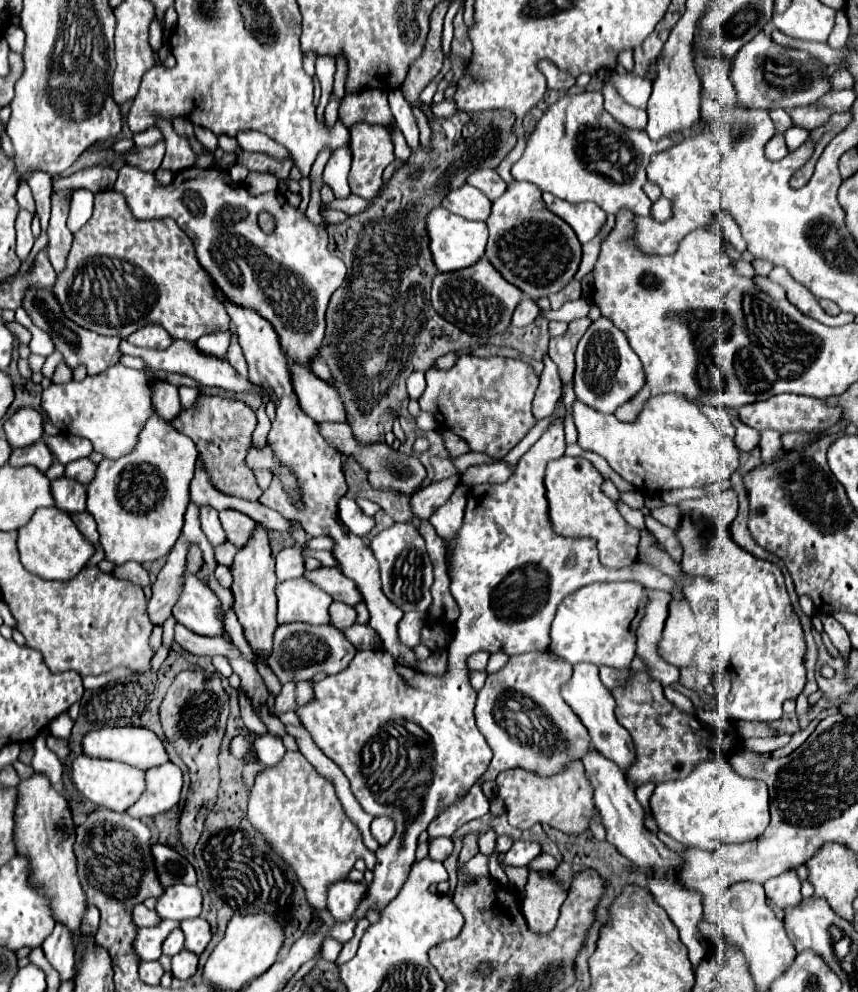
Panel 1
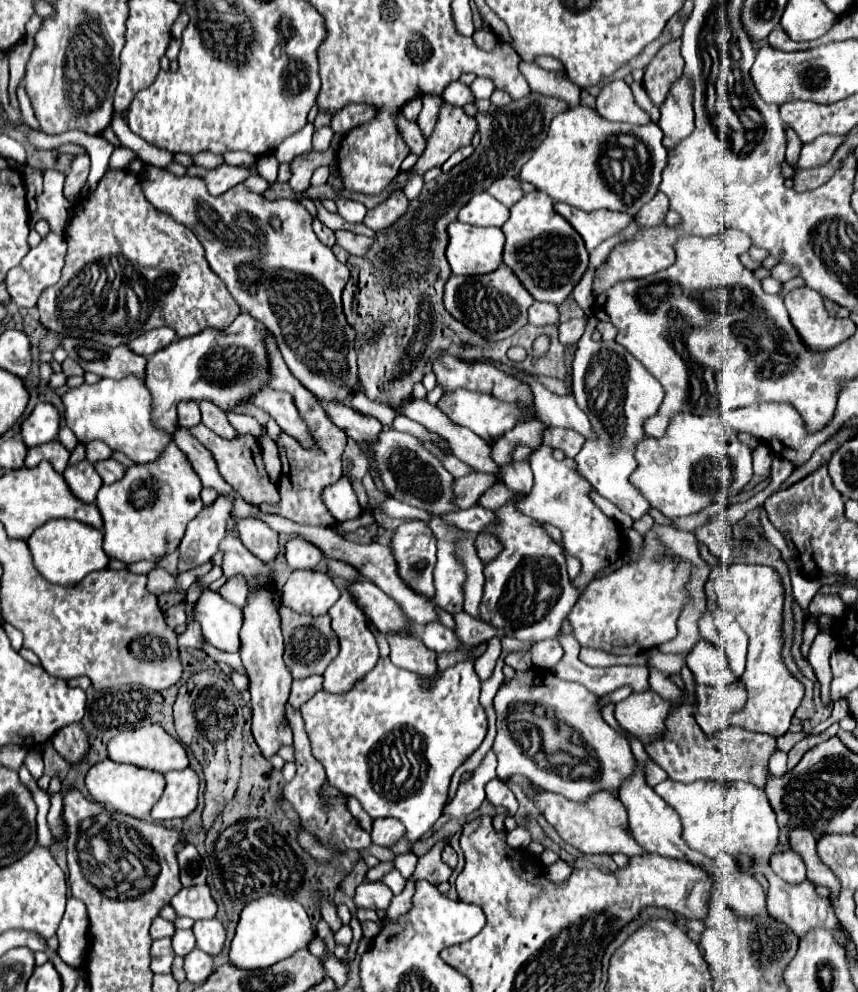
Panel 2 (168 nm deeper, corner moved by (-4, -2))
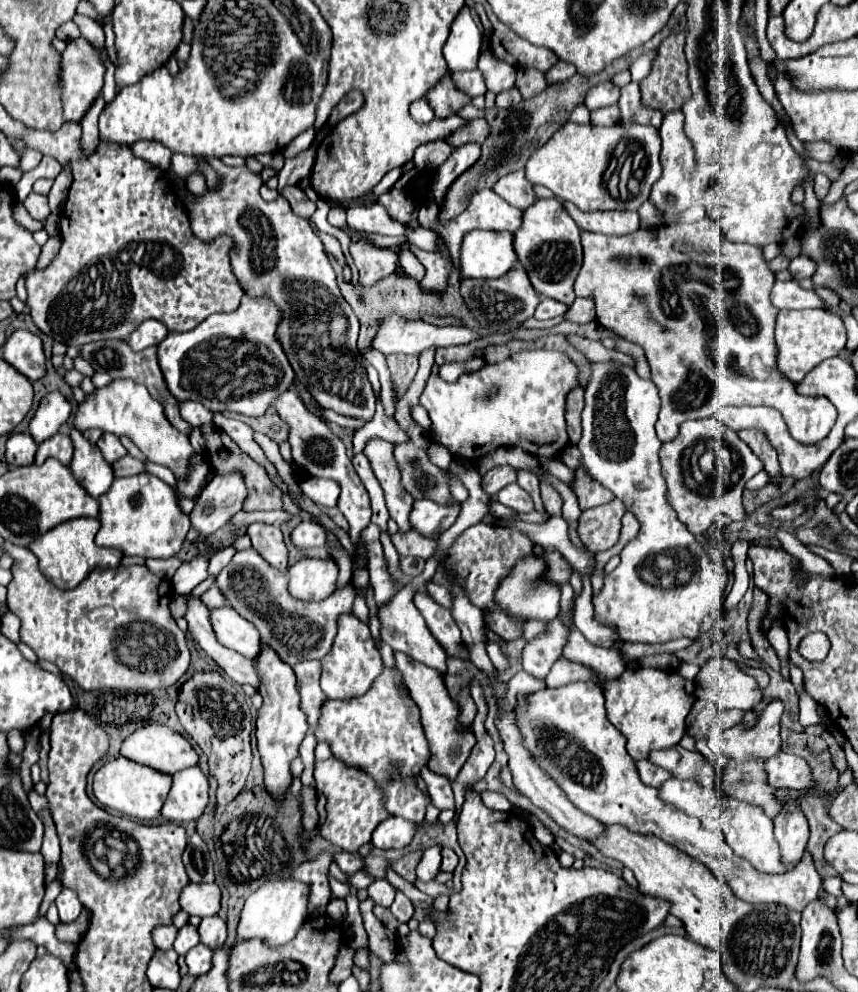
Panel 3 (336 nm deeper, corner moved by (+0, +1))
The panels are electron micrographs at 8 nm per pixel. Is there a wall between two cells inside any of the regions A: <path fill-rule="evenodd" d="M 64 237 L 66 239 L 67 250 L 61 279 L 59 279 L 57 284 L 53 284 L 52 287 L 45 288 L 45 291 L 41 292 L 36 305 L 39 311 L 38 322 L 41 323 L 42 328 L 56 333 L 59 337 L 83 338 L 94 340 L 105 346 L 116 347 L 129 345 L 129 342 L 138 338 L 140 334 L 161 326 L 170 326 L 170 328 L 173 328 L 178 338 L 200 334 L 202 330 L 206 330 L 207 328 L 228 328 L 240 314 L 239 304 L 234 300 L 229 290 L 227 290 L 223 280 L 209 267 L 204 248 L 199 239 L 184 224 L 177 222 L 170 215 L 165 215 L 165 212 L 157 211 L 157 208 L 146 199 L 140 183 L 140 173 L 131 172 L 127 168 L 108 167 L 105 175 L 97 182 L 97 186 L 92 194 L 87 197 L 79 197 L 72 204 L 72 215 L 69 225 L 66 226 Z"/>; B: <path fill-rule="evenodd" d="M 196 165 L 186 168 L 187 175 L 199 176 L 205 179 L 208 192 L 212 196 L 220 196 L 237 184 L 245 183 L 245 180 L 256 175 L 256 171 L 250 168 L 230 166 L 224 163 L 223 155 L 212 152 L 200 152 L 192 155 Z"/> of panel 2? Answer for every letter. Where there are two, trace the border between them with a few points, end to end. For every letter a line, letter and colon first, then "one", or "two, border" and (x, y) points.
A: one
B: two, border (224, 163), (212, 169), (196, 165)

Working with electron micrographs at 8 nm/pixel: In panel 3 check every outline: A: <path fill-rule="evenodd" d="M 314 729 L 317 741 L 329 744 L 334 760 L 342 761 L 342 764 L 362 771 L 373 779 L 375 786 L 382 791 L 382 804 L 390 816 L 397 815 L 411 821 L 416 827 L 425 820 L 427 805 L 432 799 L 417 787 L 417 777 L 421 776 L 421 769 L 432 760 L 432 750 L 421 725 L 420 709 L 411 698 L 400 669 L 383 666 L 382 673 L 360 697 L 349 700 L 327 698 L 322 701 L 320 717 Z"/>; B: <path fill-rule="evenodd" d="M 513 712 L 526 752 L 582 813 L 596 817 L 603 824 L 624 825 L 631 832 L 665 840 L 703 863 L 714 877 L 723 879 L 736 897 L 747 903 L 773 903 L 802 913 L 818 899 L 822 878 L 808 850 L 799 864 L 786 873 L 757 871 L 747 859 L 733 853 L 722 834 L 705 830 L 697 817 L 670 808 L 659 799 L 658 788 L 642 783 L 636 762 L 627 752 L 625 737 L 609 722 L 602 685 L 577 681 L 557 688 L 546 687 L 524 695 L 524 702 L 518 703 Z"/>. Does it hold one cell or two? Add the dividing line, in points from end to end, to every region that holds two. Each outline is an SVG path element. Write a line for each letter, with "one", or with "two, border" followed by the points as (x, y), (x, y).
A: one
B: one

